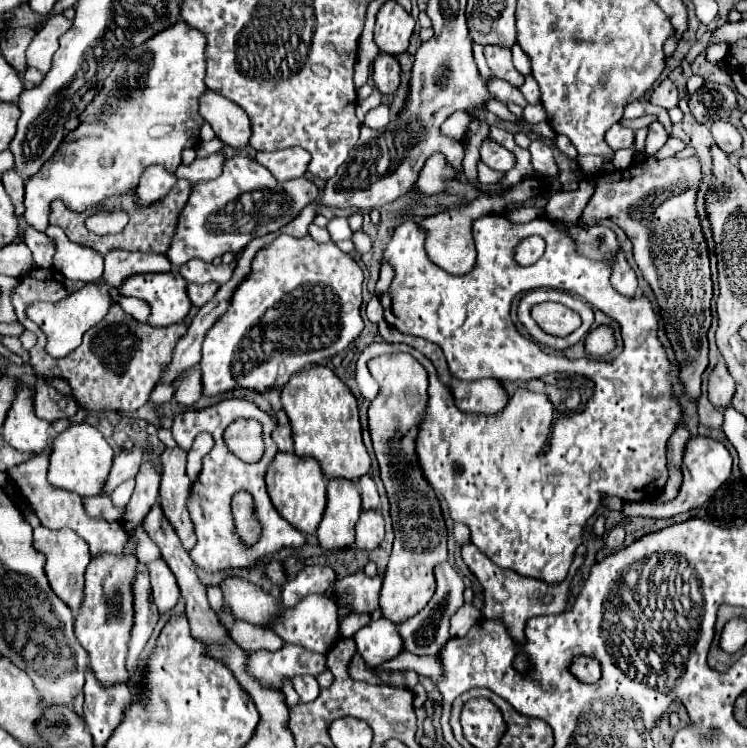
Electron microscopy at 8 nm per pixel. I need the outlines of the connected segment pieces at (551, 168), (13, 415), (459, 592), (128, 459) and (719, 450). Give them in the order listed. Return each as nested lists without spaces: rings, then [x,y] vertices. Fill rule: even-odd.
[[[543,139],[531,141],[529,151],[531,151],[531,163],[537,173],[543,173],[545,177],[555,177],[559,173],[559,167],[555,163],[555,155]]]
[[[21,385],[17,389],[17,397],[5,419],[3,437],[17,451],[23,451],[25,455],[39,455],[49,443],[49,423],[35,417],[31,389],[31,385]]]
[[[449,563],[437,565],[435,579],[437,579],[437,591],[431,597],[431,601],[427,603],[427,607],[423,611],[419,611],[417,615],[413,615],[411,619],[407,619],[405,623],[399,625],[399,633],[401,633],[403,641],[405,641],[405,651],[411,651],[415,655],[437,655],[443,649],[443,645],[451,639],[451,635],[449,635],[451,615],[463,605],[465,583],[463,583],[461,575]],[[419,625],[423,629],[419,629]]]
[[[131,449],[131,451],[121,451],[115,459],[113,459],[113,467],[111,467],[111,473],[109,473],[109,479],[103,487],[103,495],[109,497],[111,491],[115,491],[115,487],[127,479],[133,479],[137,473],[139,473],[139,467],[141,467],[141,461],[143,461],[143,455],[139,449]]]
[[[695,435],[689,439],[689,443],[685,447],[681,473],[683,473],[683,485],[679,489],[679,495],[673,501],[631,503],[631,505],[627,503],[623,509],[625,515],[627,517],[639,517],[639,515],[643,515],[643,517],[673,517],[677,513],[683,513],[683,511],[703,505],[729,479],[731,453],[727,451],[727,447],[721,441],[715,441],[715,439],[703,437],[703,435]]]

